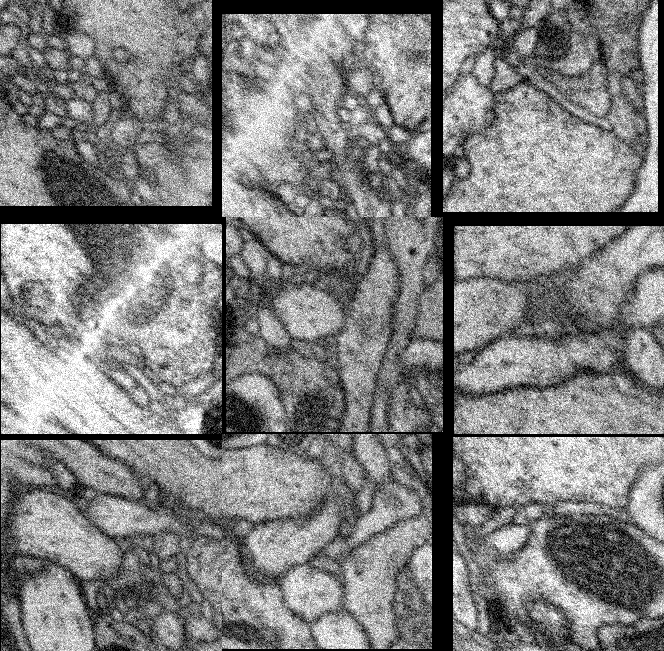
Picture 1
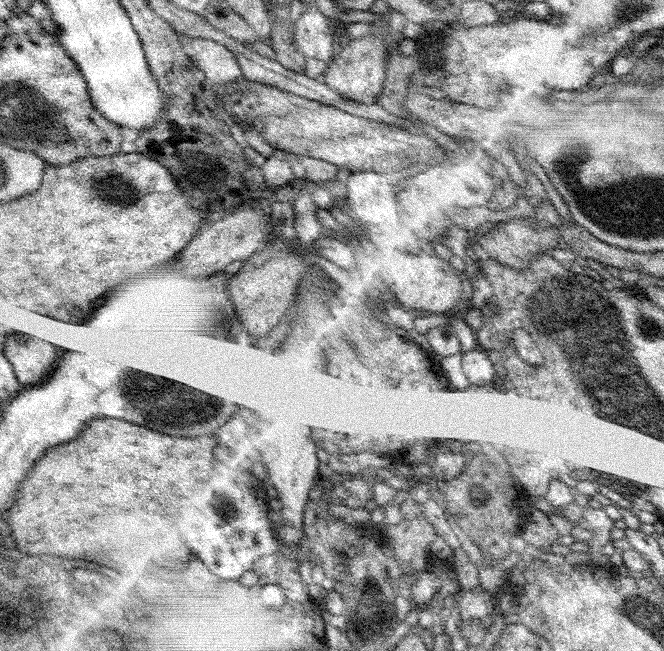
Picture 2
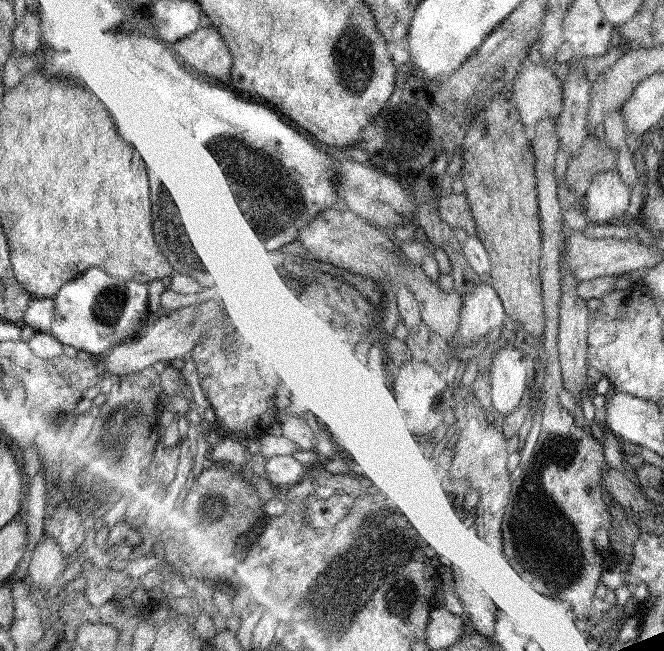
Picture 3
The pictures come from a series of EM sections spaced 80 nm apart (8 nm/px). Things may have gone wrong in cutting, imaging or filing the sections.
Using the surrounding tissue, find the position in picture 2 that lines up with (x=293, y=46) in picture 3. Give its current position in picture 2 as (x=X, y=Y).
(x=61, y=246)

